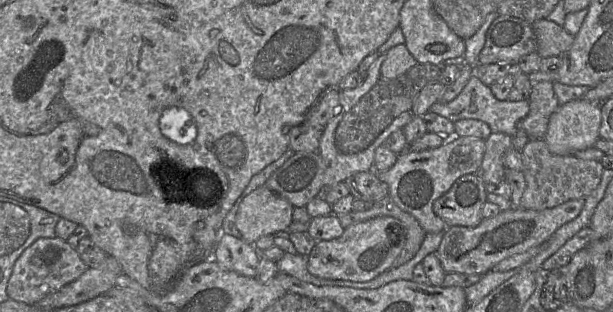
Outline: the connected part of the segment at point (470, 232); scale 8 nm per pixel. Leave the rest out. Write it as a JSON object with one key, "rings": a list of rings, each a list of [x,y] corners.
{"rings":[[[585,199],[569,200],[544,210],[512,207],[491,218],[483,218],[476,227],[450,226],[444,231],[435,252],[446,273],[476,274],[483,276],[505,258],[524,253],[544,244],[562,225],[575,219]]]}

